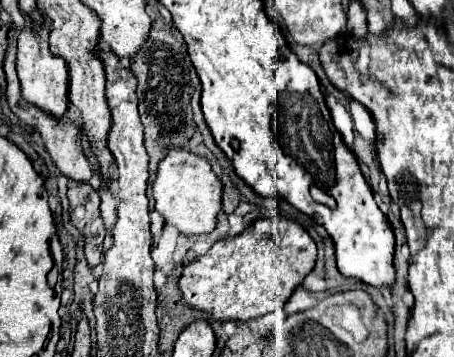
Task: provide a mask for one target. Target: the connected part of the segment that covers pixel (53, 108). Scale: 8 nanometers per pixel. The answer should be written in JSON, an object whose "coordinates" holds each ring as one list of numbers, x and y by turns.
{"coordinates":[[46,18,46,24,42,30,32,30,30,24,20,32,18,36,18,78,22,84,22,98,30,104,38,106,46,114,50,114,56,120,62,120,68,110,68,66,62,58,54,58,48,50,48,32,50,32,50,20]]}

